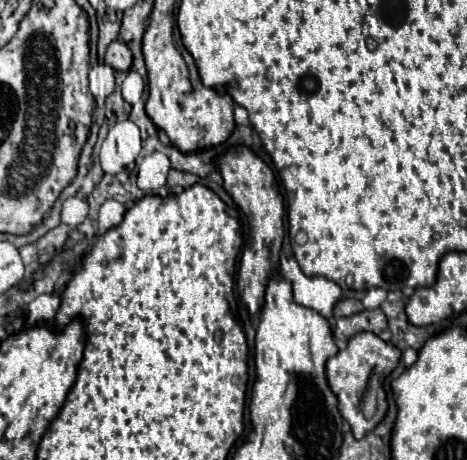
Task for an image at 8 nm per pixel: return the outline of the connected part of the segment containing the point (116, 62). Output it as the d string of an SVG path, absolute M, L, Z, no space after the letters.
M115 40L109 44L107 54L105 54L105 64L109 64L115 70L123 70L127 72L131 68L131 50L127 44L123 44L121 40Z

